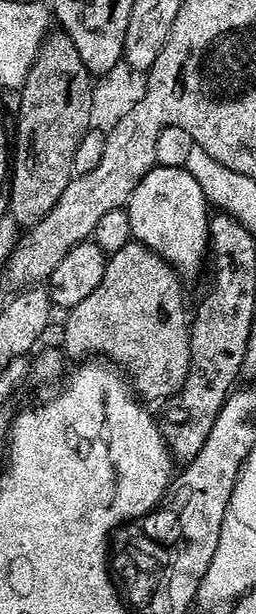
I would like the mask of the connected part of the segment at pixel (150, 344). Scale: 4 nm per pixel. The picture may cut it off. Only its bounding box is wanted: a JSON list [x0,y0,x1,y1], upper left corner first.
[61,241,191,401]

